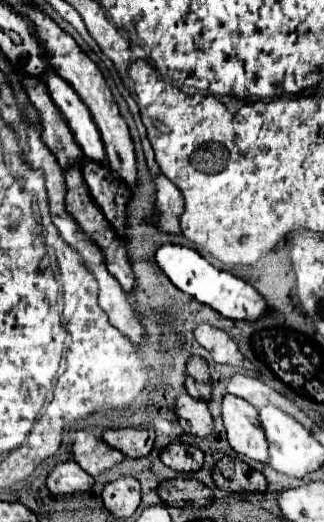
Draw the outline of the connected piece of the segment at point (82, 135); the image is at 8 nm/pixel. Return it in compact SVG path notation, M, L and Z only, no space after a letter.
M46 73L44 83L48 85L52 101L62 111L62 115L64 115L66 123L70 125L74 139L82 147L84 155L92 161L106 163L106 151L104 151L104 143L98 133L98 127L94 125L94 119L90 117L90 111L86 109L86 105L78 97L78 93L56 73Z

